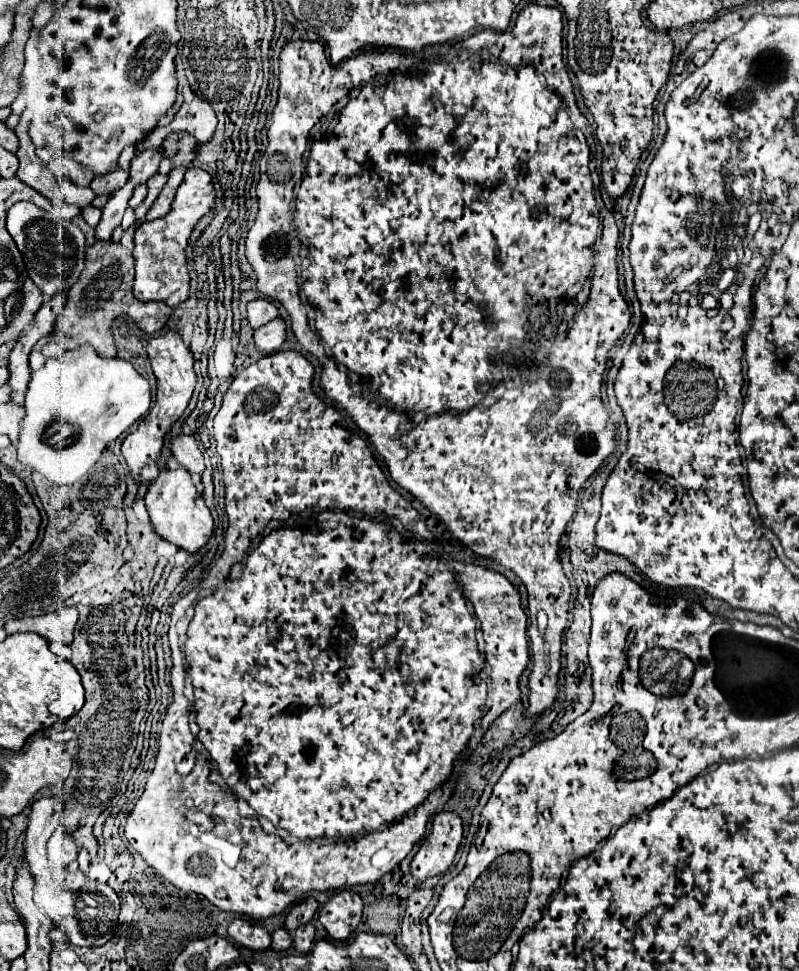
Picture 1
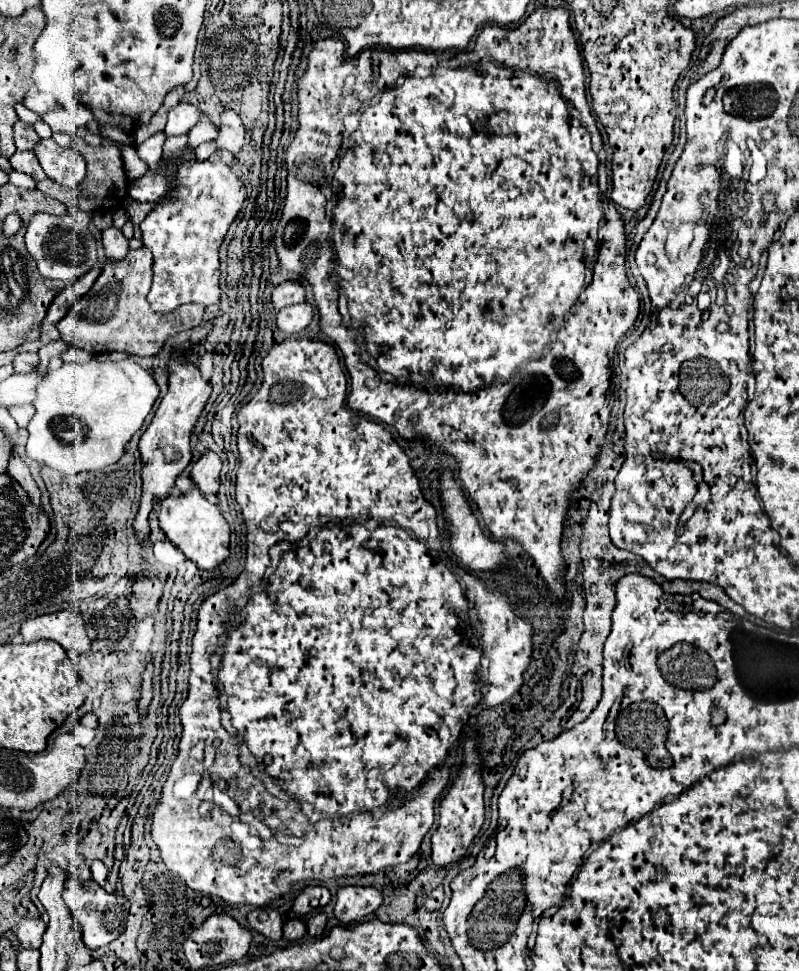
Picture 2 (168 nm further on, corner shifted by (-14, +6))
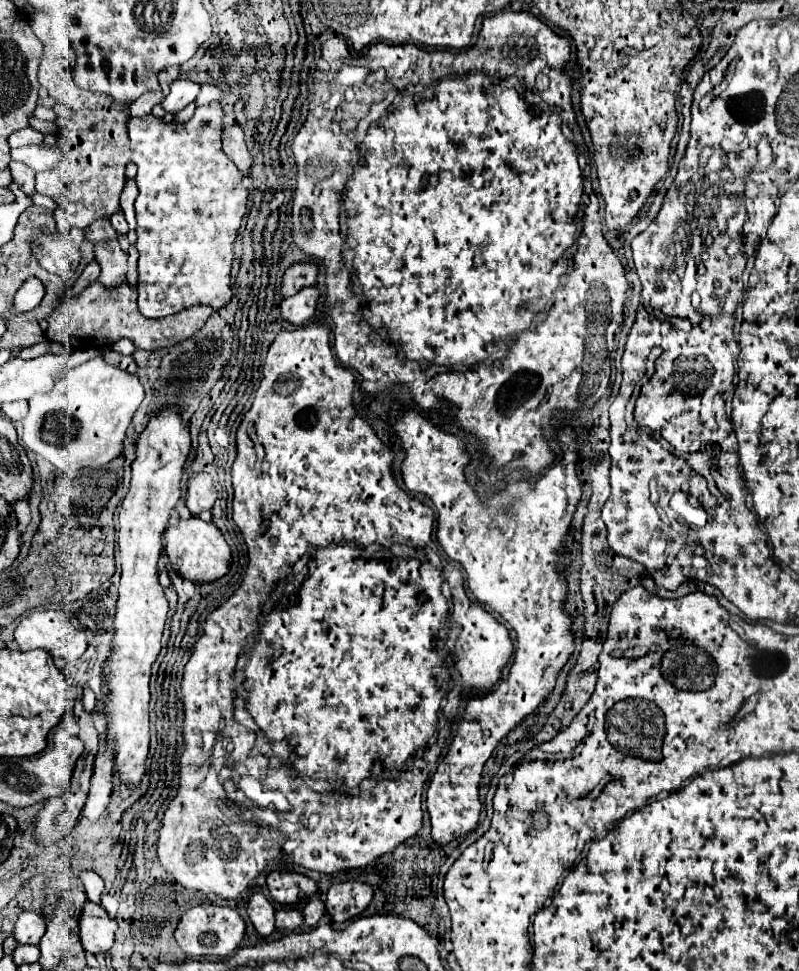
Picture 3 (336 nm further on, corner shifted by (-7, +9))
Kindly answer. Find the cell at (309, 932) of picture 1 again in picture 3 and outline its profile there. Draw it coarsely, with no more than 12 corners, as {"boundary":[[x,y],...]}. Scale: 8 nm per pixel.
{"boundary":[[311,897],[303,907],[309,927],[321,921],[325,913],[323,901]]}

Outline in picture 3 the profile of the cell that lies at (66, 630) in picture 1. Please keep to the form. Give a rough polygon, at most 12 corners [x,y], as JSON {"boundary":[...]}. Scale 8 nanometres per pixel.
{"boundary":[[65,611],[31,613],[19,623],[19,651],[45,649],[79,659],[85,633]]}

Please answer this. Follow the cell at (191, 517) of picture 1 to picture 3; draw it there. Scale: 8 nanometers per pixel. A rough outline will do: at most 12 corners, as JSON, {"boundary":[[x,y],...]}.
{"boundary":[[213,523],[165,531],[173,571],[193,583],[229,573],[231,549]]}

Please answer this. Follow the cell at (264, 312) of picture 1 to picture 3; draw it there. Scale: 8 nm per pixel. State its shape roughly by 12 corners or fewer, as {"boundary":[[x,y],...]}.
{"boundary":[[301,261],[285,271],[285,297],[315,285],[317,265]]}

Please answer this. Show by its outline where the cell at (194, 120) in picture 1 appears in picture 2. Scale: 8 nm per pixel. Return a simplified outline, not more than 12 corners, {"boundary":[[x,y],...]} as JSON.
{"boundary":[[224,108],[218,148],[236,154],[244,144],[244,126],[232,108]]}

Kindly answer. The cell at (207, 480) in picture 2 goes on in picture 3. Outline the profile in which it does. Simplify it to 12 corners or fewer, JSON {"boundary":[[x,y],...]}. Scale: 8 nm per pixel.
{"boundary":[[207,473],[193,475],[185,505],[197,517],[211,511],[217,489]]}

